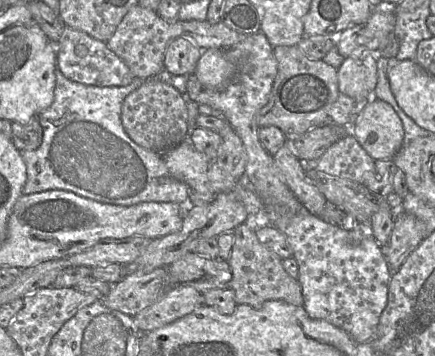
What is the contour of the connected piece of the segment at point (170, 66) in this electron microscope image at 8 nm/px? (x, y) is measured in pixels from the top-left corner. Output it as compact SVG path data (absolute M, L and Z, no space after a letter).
M179 36L167 47L164 70L175 75L193 74L202 53L203 50L193 40Z

